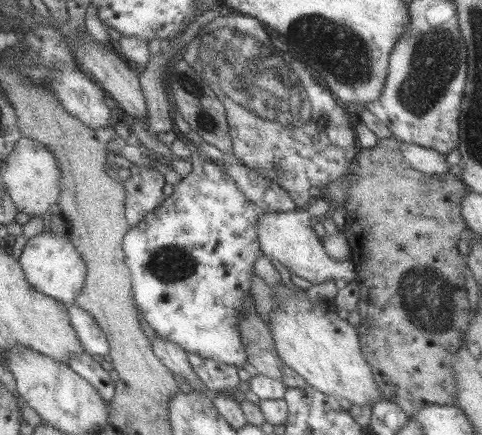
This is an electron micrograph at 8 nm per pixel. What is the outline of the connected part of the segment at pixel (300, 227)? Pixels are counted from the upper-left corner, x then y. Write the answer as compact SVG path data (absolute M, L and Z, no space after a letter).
M306 208L287 212L262 212L259 225L262 251L267 258L274 259L286 267L290 274L307 280L312 285L328 280L350 282L357 275L352 259L336 261L324 253L316 233L310 227L310 215Z

